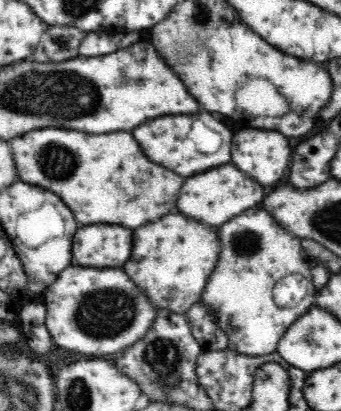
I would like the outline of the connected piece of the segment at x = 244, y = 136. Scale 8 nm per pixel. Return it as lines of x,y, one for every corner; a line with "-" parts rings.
239,129
233,135
233,147
231,147
231,163
239,165
241,171
251,175
263,186
274,185
283,175
285,169
289,169
294,148
289,139
277,131
263,131
263,129

